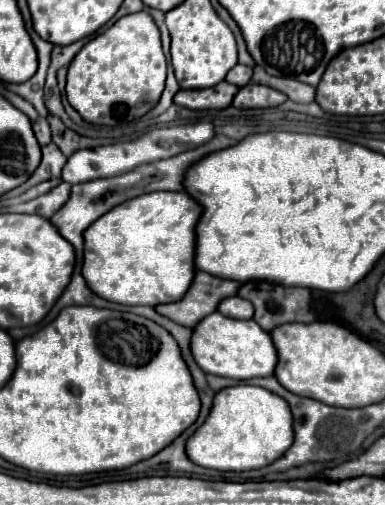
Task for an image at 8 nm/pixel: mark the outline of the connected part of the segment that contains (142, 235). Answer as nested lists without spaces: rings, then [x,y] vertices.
[[[150,192],[128,202],[122,202],[102,218],[98,218],[84,232],[84,266],[82,274],[92,292],[98,296],[118,302],[118,304],[144,304],[158,306],[160,302],[176,302],[176,298],[184,296],[188,290],[188,282],[192,282],[192,274],[196,274],[194,266],[194,244],[196,244],[196,224],[200,220],[202,206],[194,202],[194,198],[186,192]]]

